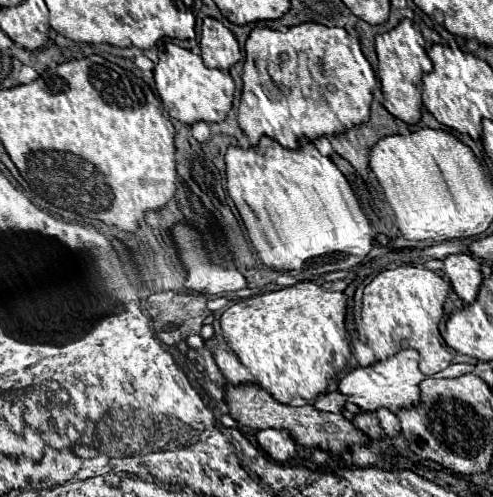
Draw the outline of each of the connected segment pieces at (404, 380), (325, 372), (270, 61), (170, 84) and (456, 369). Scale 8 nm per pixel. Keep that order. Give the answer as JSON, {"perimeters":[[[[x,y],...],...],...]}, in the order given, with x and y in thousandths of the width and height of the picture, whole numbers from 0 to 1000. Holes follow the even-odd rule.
{"perimeters":[[[[813,702],[797,718],[789,718],[777,730],[761,730],[753,738],[724,738],[704,759],[692,763],[688,787],[704,795],[712,811],[720,811],[732,827],[757,831],[773,819],[809,831],[813,823],[842,819],[850,811],[850,771],[862,763],[862,755],[846,738],[850,710],[842,702]]],[[[611,565],[594,577],[505,598],[469,614],[448,634],[448,666],[465,702],[473,702],[485,726],[521,759],[525,775],[546,787],[566,811],[586,811],[598,799],[631,807],[663,787],[667,767],[704,734],[704,722],[712,714],[700,666],[700,618],[700,590],[659,586],[631,565]]],[[[611,46],[582,62],[554,62],[517,54],[497,87],[497,131],[493,131],[493,191],[485,211],[485,256],[517,296],[529,276],[550,276],[582,300],[631,288],[651,272],[684,272],[700,260],[740,247],[748,239],[748,211],[757,203],[757,175],[765,155],[736,115],[728,82],[712,78],[700,58],[659,54],[647,46]],[[611,151],[627,155],[627,179],[615,183]]],[[[327,87],[323,91],[323,127],[310,139],[314,147],[314,171],[327,195],[327,207],[335,207],[335,223],[379,252],[391,252],[400,243],[416,247],[448,247],[460,227],[469,223],[477,167],[469,151],[416,135],[412,119],[383,99],[371,99],[351,87]]],[[[919,730],[911,734],[907,742],[890,746],[882,759],[935,759],[943,751],[955,751],[959,746],[959,734],[947,734],[947,730]]]]}

